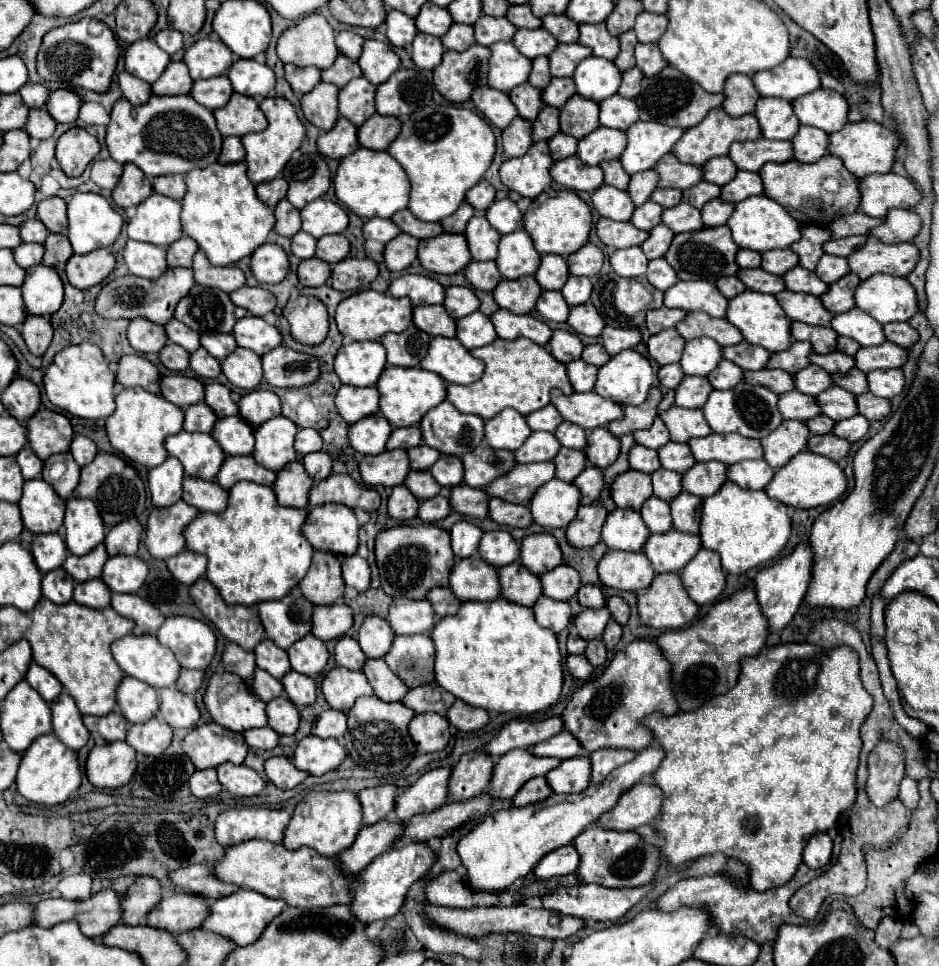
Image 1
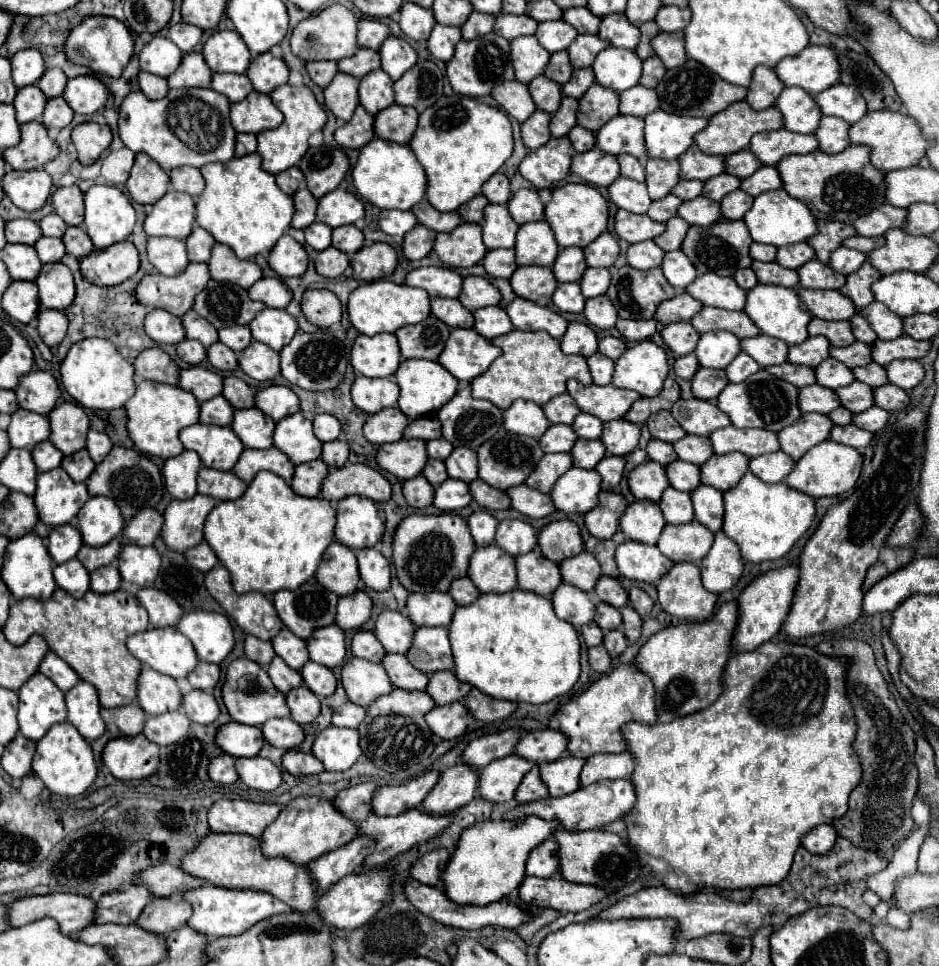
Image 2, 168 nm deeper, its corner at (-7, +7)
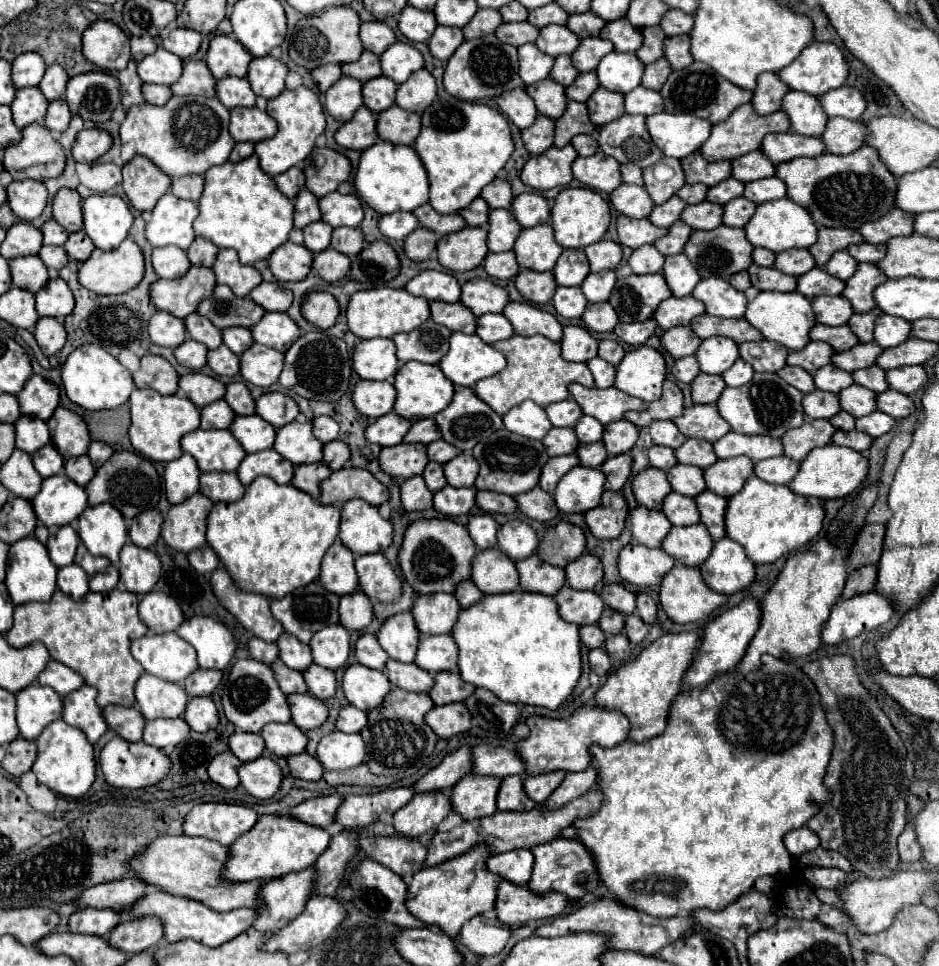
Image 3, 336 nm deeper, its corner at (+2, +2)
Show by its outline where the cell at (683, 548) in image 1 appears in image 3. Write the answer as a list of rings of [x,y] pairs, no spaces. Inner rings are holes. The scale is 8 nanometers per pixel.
[[[702,523],[690,527],[672,527],[662,541],[662,549],[682,565],[698,567],[712,549],[712,539]]]

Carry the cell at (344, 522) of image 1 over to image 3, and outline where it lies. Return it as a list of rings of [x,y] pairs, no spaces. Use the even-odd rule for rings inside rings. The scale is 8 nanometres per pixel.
[[[350,499],[342,505],[342,517],[340,517],[340,541],[356,555],[366,553],[378,553],[386,549],[392,543],[392,523],[388,519],[382,519],[378,509],[370,503],[364,503],[362,499]]]

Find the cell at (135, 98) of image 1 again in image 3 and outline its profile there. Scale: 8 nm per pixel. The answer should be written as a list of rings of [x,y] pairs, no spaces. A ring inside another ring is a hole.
[[[148,83],[142,85],[142,95],[144,95],[144,101],[152,103],[152,105],[164,105],[172,97],[170,87],[166,87],[166,85],[148,85]]]

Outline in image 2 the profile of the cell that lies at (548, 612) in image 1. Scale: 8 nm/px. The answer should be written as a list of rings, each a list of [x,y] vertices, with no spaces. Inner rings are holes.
[[[561,584],[553,596],[555,614],[567,622],[571,622],[575,628],[581,628],[583,624],[591,622],[595,616],[595,598],[587,592],[579,590],[573,584]]]

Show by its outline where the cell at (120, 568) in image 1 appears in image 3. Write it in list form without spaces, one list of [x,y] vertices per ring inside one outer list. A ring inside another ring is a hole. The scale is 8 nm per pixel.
[[[126,543],[120,551],[120,581],[130,593],[144,595],[154,589],[160,577],[160,559],[150,549],[136,547],[134,543]]]

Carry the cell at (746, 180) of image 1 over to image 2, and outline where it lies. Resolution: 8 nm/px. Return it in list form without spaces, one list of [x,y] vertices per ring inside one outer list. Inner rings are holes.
[[[761,166],[753,176],[745,178],[741,182],[741,190],[745,190],[747,194],[751,194],[753,198],[763,194],[763,192],[769,192],[769,190],[777,190],[781,188],[783,182],[779,178],[779,172],[775,166]]]

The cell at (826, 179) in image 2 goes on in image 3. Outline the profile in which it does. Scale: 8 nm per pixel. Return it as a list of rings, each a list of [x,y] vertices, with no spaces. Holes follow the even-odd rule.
[[[860,147],[850,155],[822,153],[818,157],[798,157],[776,167],[776,177],[786,183],[786,197],[810,211],[818,227],[858,229],[866,221],[874,221],[894,207],[896,179],[878,161],[874,147]]]

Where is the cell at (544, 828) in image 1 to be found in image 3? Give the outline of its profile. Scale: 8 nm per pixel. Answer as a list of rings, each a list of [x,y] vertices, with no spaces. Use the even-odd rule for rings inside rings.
[[[476,845],[458,859],[448,859],[448,863],[424,867],[420,873],[416,873],[408,887],[408,909],[412,915],[416,915],[426,925],[438,925],[440,931],[454,937],[468,919],[490,911],[496,903],[498,885],[504,879],[488,871],[488,857],[492,857],[492,851],[488,851],[486,845]]]

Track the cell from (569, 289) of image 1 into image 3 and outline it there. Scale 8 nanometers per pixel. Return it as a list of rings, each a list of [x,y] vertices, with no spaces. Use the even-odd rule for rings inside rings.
[[[600,271],[600,273],[590,273],[580,289],[584,293],[584,297],[588,299],[588,303],[600,303],[600,301],[606,301],[612,287],[616,283],[616,273],[614,271]]]

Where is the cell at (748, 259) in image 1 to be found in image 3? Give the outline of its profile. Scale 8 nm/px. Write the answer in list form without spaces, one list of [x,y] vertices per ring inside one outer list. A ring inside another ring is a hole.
[[[754,249],[754,253],[752,253],[752,261],[762,267],[772,267],[774,259],[776,259],[776,253],[772,253],[768,249]]]

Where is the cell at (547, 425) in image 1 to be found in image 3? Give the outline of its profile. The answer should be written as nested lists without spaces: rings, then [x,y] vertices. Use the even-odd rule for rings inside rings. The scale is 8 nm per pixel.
[[[564,399],[564,401],[548,405],[546,415],[554,427],[574,427],[578,417],[582,415],[582,411],[574,399]]]

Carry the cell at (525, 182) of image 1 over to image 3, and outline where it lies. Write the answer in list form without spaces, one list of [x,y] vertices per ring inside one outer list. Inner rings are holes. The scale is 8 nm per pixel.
[[[566,145],[562,149],[550,147],[542,155],[528,159],[528,163],[522,167],[520,179],[524,185],[528,185],[536,191],[564,187],[572,181],[570,165],[576,157],[578,155],[572,145]]]

